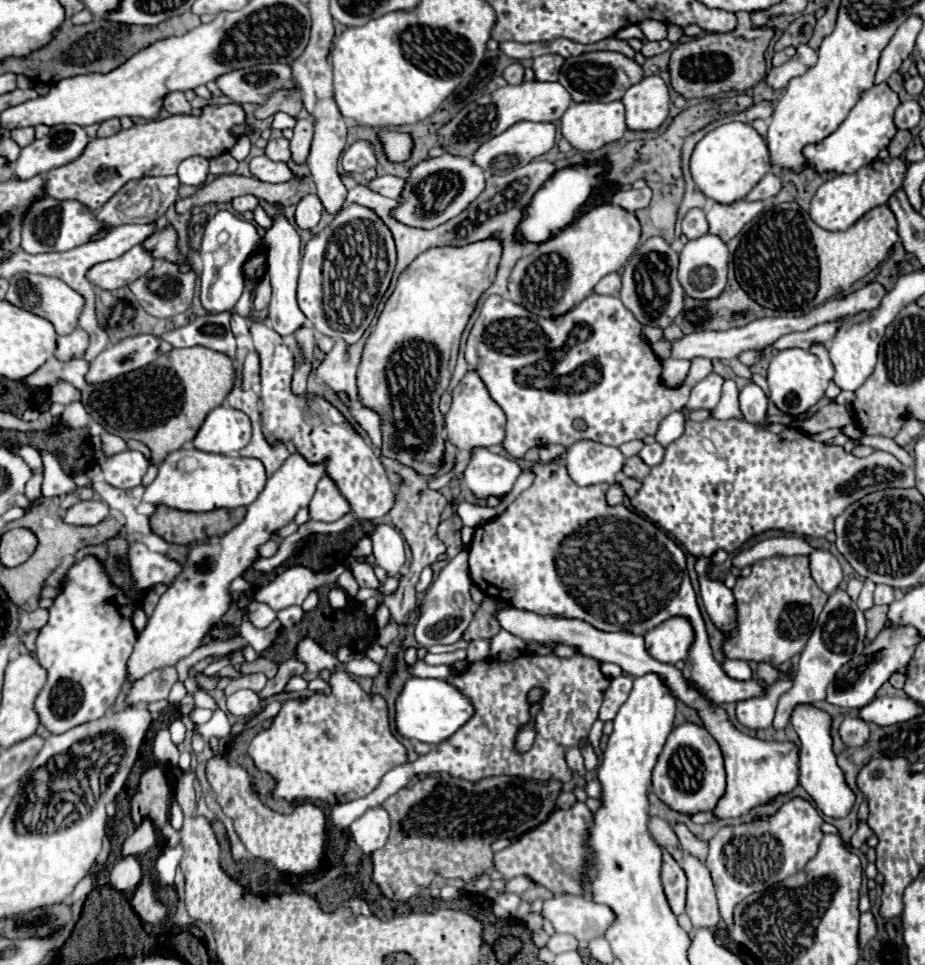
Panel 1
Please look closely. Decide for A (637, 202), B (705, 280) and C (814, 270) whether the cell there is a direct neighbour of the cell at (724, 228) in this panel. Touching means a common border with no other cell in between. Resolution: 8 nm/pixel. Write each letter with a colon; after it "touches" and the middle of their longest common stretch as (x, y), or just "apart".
A: apart
B: touches (717, 237)
C: touches (756, 216)

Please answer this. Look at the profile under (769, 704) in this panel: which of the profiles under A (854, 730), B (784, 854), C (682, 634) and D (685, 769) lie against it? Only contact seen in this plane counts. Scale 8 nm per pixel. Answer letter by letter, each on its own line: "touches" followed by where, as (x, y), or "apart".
A: apart
B: apart
C: apart
D: apart

